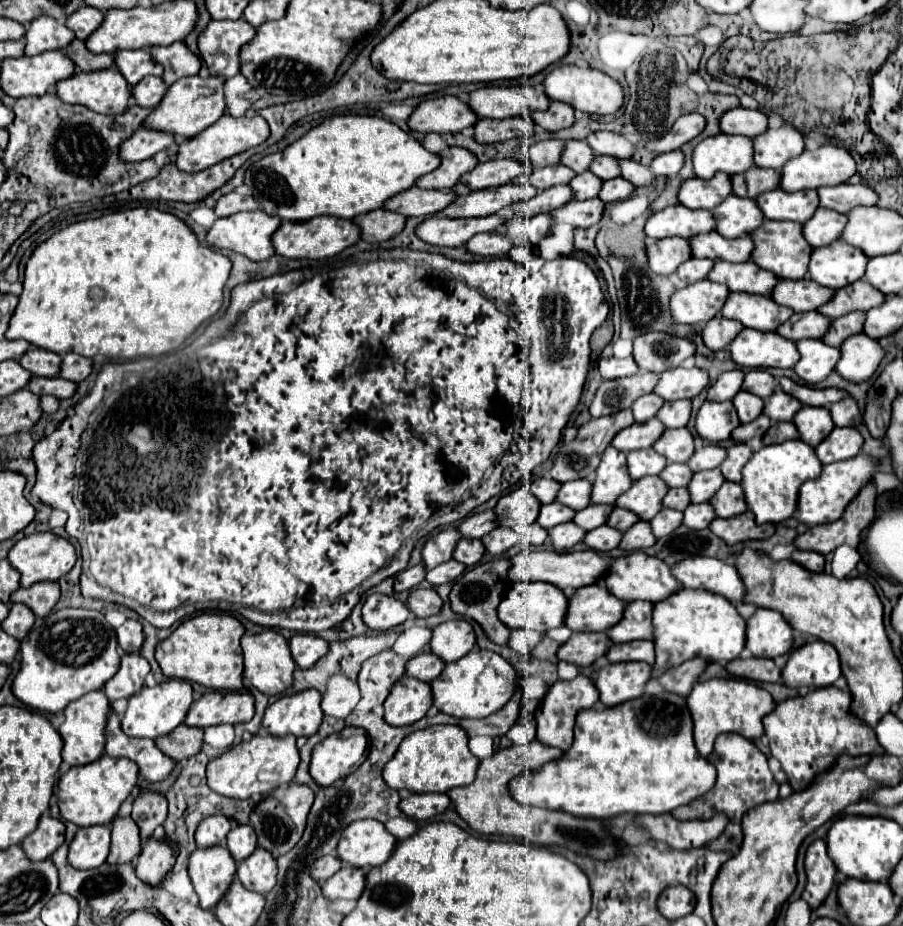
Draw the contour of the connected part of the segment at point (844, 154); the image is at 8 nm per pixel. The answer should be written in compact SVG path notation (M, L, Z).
M821 146L817 150L803 150L781 168L781 190L799 192L807 188L833 186L847 182L855 174L855 162L845 148Z

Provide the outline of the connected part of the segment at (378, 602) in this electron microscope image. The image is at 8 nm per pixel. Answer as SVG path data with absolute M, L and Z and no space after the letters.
M371 594L363 604L363 622L371 630L391 630L409 618L409 610L395 596Z

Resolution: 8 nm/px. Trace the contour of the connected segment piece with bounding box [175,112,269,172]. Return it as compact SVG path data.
M229 112L223 114L221 120L217 120L213 126L209 126L207 130L203 130L201 134L189 138L187 142L179 144L179 152L177 152L177 168L183 170L183 172L199 172L203 170L205 166L213 166L229 156L235 156L251 146L257 146L261 144L263 140L267 140L269 136L269 126L267 126L267 120L263 116L253 116L253 118L247 118L247 116L241 116L241 118L233 118Z

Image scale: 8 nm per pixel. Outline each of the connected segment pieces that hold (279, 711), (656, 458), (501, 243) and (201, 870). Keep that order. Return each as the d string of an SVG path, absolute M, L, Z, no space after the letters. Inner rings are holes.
M303 690L301 694L283 696L273 702L263 716L263 728L273 736L313 736L323 722L321 694L317 690Z
M653 448L633 450L627 454L627 470L631 480L639 480L647 474L659 474L667 466L667 460L659 456Z
M493 230L493 232L485 232L485 234L477 234L475 238L471 238L465 248L471 254L479 254L482 257L498 257L508 256L509 250L513 248L513 242L509 238L505 238L505 234Z
M211 846L209 850L195 850L189 858L189 876L191 876L191 882L195 886L195 892L199 896L199 902L201 902L201 908L203 910L213 910L215 904L219 904L219 900L227 894L229 886L233 884L233 878L235 878L235 870L237 870L237 864L233 860L233 856L229 854L227 846Z

